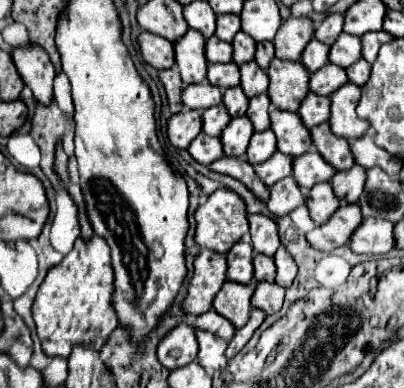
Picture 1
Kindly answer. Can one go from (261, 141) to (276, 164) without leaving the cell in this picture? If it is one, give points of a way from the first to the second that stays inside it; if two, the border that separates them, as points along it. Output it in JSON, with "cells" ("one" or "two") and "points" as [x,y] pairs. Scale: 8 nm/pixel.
{"cells":"two","points":[[254,167],[256,167],[256,164],[266,162],[277,151]]}

